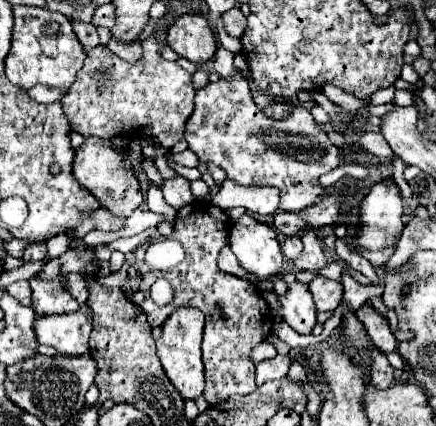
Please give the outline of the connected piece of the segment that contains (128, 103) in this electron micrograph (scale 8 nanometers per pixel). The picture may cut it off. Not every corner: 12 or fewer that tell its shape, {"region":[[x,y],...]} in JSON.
{"region":[[154,36],[130,64],[96,46],[60,100],[84,138],[172,148],[192,74]]}

